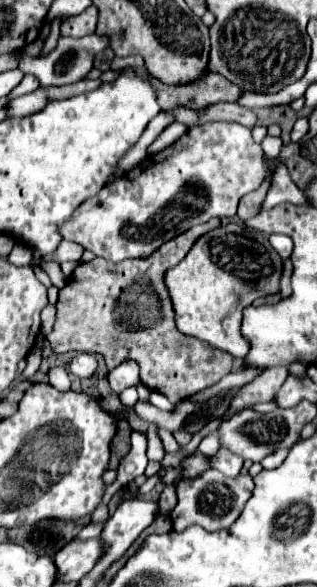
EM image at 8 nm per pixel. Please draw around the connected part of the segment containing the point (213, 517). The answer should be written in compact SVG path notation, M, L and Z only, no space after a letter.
M206 470L194 482L180 482L176 486L178 504L172 510L172 514L170 514L172 530L184 532L188 526L194 526L194 524L202 526L208 532L226 530L242 514L244 504L248 502L252 490L254 490L254 482L252 482L252 478L248 474L240 474L236 478L226 478L218 470Z

